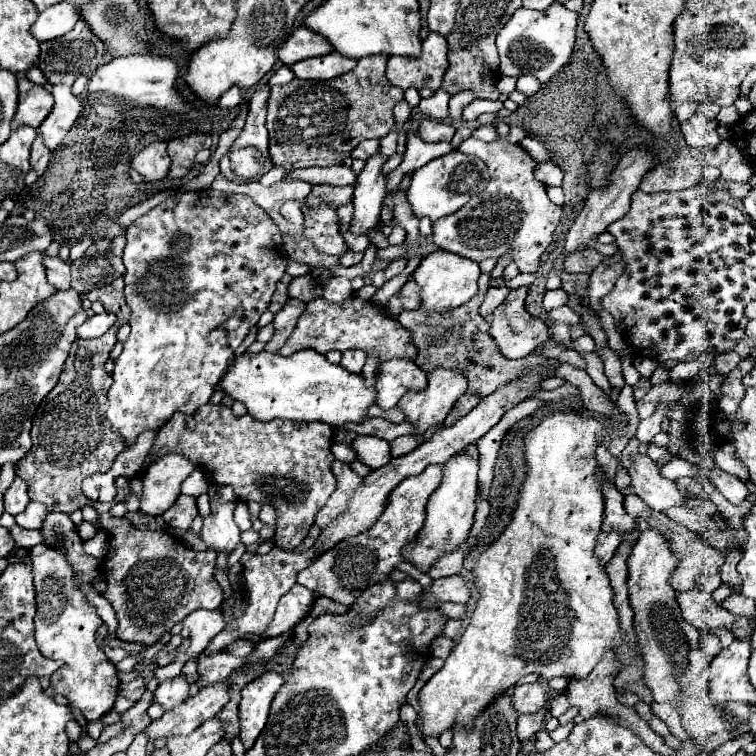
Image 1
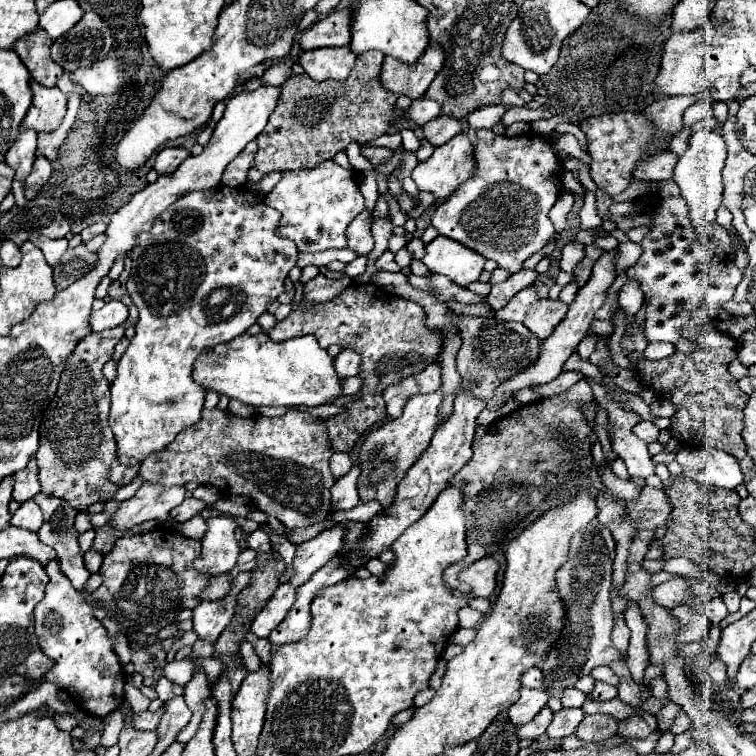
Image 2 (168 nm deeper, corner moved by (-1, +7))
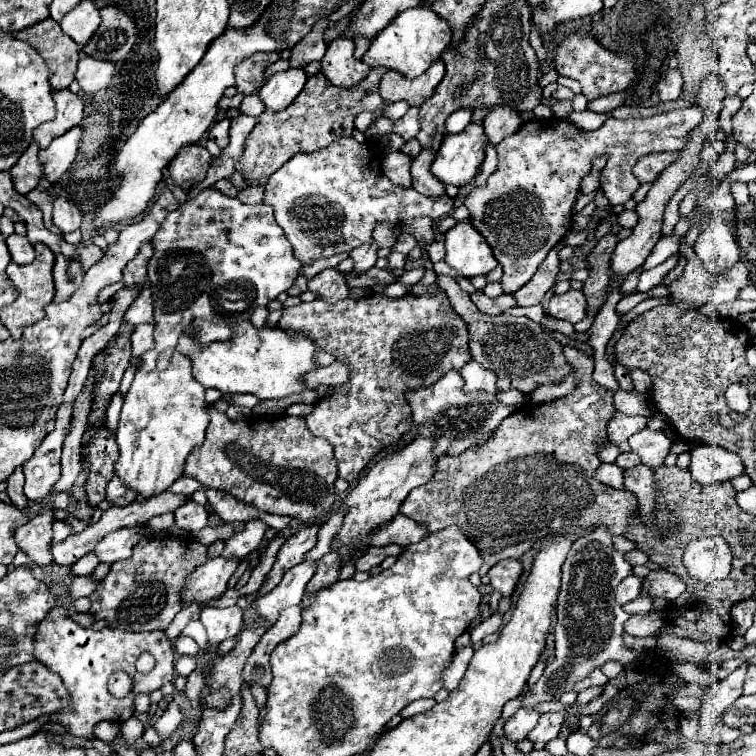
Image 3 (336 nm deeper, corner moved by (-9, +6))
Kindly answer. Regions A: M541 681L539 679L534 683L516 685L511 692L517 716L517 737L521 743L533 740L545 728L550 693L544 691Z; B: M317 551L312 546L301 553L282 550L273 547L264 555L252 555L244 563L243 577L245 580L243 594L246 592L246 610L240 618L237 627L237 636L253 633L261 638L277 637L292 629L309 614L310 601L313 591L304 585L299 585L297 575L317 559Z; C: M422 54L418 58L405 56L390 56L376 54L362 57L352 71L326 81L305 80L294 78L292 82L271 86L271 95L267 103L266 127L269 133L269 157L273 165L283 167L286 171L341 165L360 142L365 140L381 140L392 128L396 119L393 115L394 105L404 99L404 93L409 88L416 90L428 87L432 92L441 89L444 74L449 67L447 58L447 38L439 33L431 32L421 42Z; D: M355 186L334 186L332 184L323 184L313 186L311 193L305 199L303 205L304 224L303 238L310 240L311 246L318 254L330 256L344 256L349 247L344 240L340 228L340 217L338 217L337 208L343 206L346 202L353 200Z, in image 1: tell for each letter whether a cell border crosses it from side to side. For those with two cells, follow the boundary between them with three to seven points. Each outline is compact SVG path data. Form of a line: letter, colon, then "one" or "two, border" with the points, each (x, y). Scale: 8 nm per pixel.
A: two, border (546, 710), (540, 709), (535, 713), (517, 716)
B: two, border (297, 582), (277, 601), (276, 608), (261, 635)
C: two, border (388, 58), (384, 74), (393, 84), (399, 86), (404, 91)
D: two, border (305, 204), (315, 206), (323, 200), (336, 209)

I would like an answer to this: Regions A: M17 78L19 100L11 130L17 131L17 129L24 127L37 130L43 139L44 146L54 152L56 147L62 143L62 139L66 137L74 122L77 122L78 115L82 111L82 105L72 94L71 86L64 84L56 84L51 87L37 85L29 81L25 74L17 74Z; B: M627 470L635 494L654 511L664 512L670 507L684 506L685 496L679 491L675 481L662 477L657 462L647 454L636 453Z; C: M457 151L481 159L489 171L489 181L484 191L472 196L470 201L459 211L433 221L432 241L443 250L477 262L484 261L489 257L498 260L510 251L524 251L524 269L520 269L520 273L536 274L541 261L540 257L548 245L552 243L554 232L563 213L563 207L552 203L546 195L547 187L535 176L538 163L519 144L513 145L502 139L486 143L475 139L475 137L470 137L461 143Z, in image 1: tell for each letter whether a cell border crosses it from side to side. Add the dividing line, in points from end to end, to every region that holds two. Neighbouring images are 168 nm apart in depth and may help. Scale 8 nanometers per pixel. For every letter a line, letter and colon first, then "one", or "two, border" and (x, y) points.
A: two, border (50, 87), (53, 107), (37, 129)
B: one
C: one

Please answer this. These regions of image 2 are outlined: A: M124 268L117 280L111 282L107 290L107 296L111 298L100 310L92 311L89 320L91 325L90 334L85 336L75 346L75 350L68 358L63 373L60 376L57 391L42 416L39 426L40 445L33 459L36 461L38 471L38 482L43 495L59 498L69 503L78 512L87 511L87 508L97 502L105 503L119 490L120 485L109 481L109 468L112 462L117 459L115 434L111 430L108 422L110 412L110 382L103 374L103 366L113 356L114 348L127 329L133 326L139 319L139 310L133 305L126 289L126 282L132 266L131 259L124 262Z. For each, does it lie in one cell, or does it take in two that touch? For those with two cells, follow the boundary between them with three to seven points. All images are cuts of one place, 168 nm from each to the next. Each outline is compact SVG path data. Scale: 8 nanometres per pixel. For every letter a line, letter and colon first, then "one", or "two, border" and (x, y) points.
A: two, border (111, 300), (121, 301), (127, 307), (126, 319), (113, 327), (92, 331)

